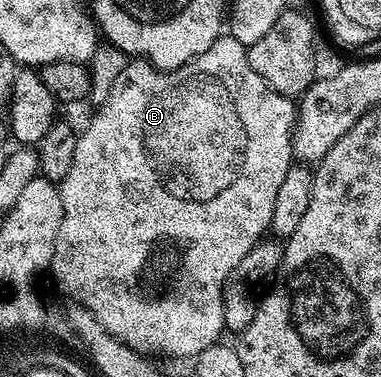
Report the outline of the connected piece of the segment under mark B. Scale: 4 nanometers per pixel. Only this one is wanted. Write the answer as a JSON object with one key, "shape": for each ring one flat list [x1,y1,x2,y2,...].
{"shape":[[222,35,219,36,217,41,212,43,212,47,208,47,208,51,204,51,204,55,193,57,187,65,181,65,178,69,163,71,155,69,149,61,141,59,127,60,124,71,120,71,120,75,116,75,116,83,112,83,112,91,108,95,108,99,93,110,94,118,87,123,86,130,83,128,79,132,78,142,76,143,76,155,72,159,72,168,68,171,66,178,60,182,64,215,60,219,60,231,56,235,54,260,50,262,48,269,49,272,54,272,54,277,58,280,59,287,71,297,69,299,71,302,84,306,101,323,103,329,110,332,113,337,119,337,131,349,145,351,150,355,153,355,152,353,163,353,166,357,187,357,187,359,193,359,198,354,203,353,208,347,219,344,221,337,218,336,224,333,222,287,226,284,227,277,233,273,240,263,240,259,244,259,244,255,248,255,248,251,252,251,252,247,263,240,270,229,272,207,276,207,276,195,280,192,280,183,284,183,284,175,288,175,288,171,292,168,292,162,295,160,295,155,292,151,292,139,294,138,296,105,291,98,280,95,272,87,268,87,268,83,264,83,264,79,260,79,260,75,256,75,256,71,252,71,252,67,246,58,246,50,247,46,241,45,234,37]]}

